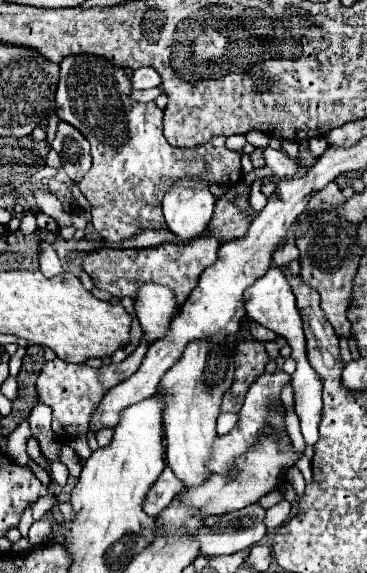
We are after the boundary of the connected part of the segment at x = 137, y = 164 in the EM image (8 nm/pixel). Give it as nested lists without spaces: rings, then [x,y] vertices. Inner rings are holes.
[[[71,56],[65,58],[59,66],[61,74],[55,94],[55,110],[61,120],[77,126],[79,132],[91,142],[93,166],[85,174],[85,178],[79,180],[79,188],[91,204],[91,224],[109,248],[121,248],[125,240],[131,240],[145,230],[167,230],[167,224],[161,214],[161,200],[177,180],[197,176],[201,180],[207,180],[209,184],[219,184],[227,188],[235,186],[237,180],[241,180],[241,156],[225,146],[223,136],[213,138],[197,148],[171,146],[163,136],[163,110],[157,108],[153,102],[133,104],[129,100],[131,84],[125,70],[109,64],[109,60],[101,60],[99,56]]]

